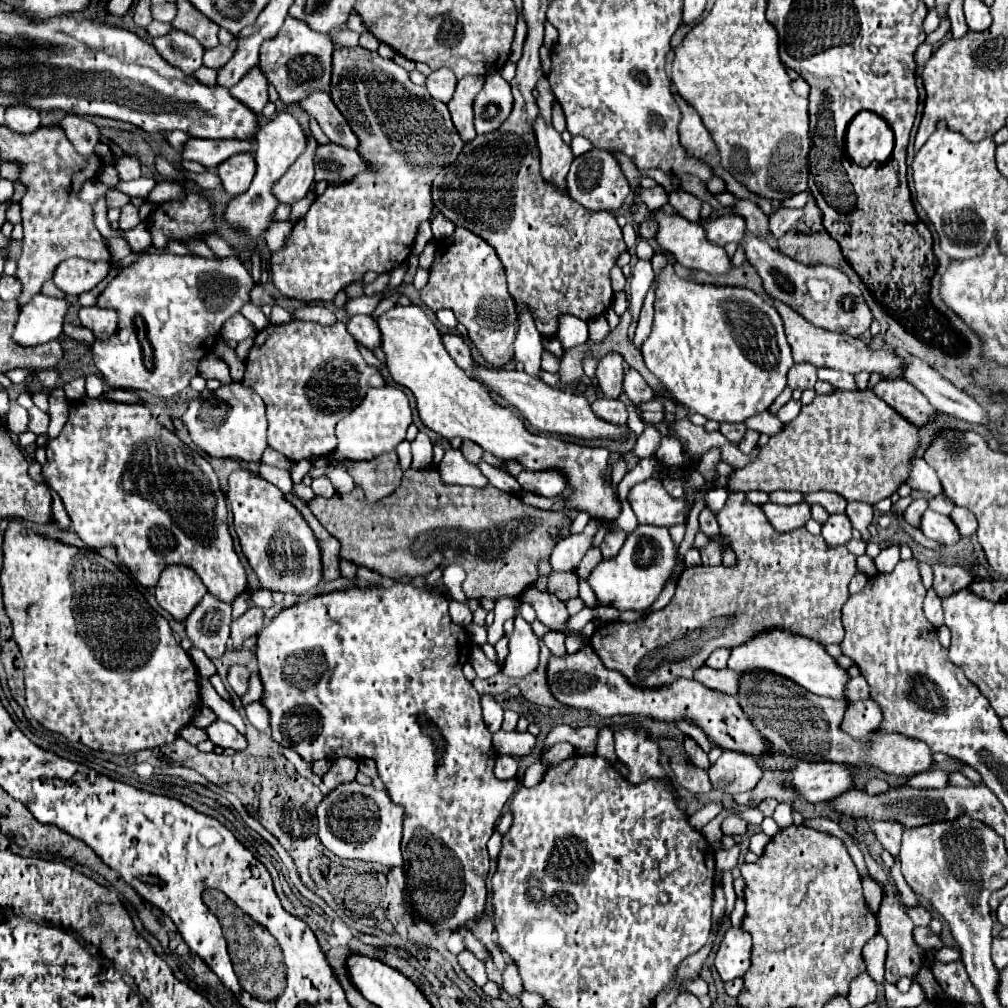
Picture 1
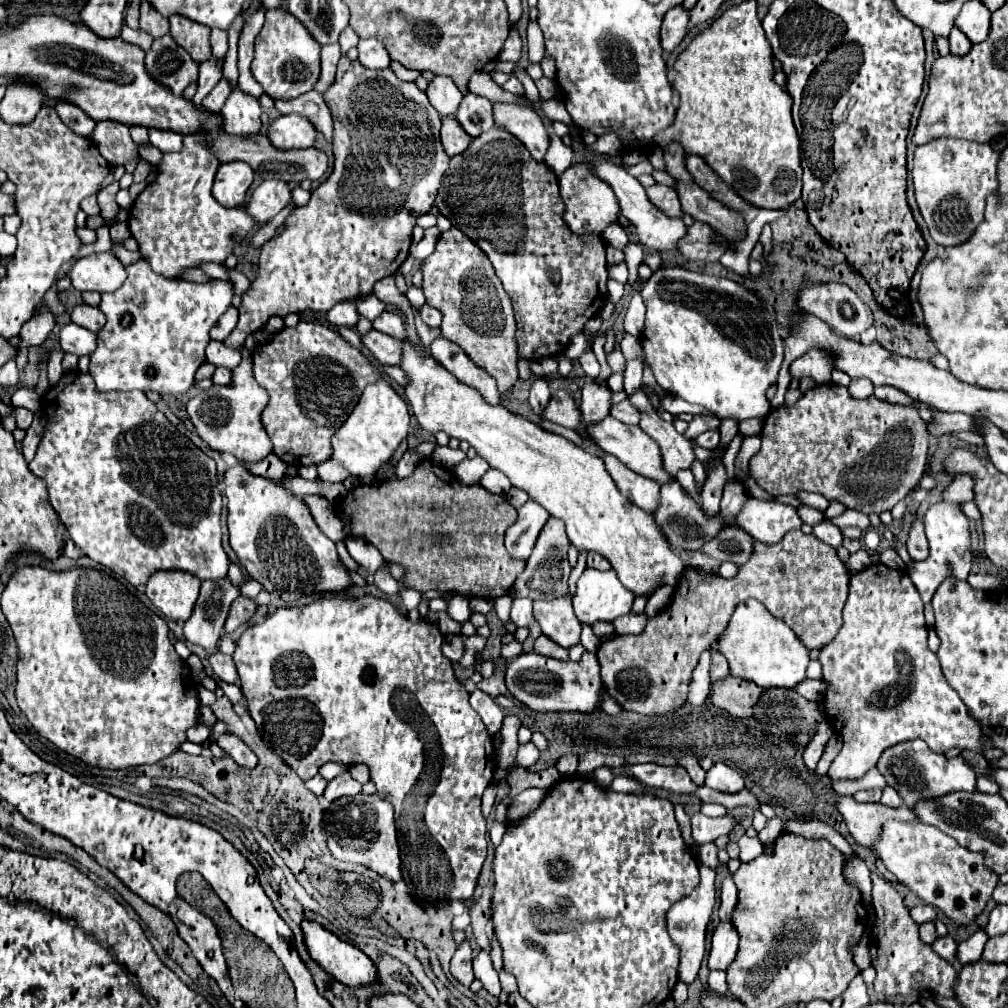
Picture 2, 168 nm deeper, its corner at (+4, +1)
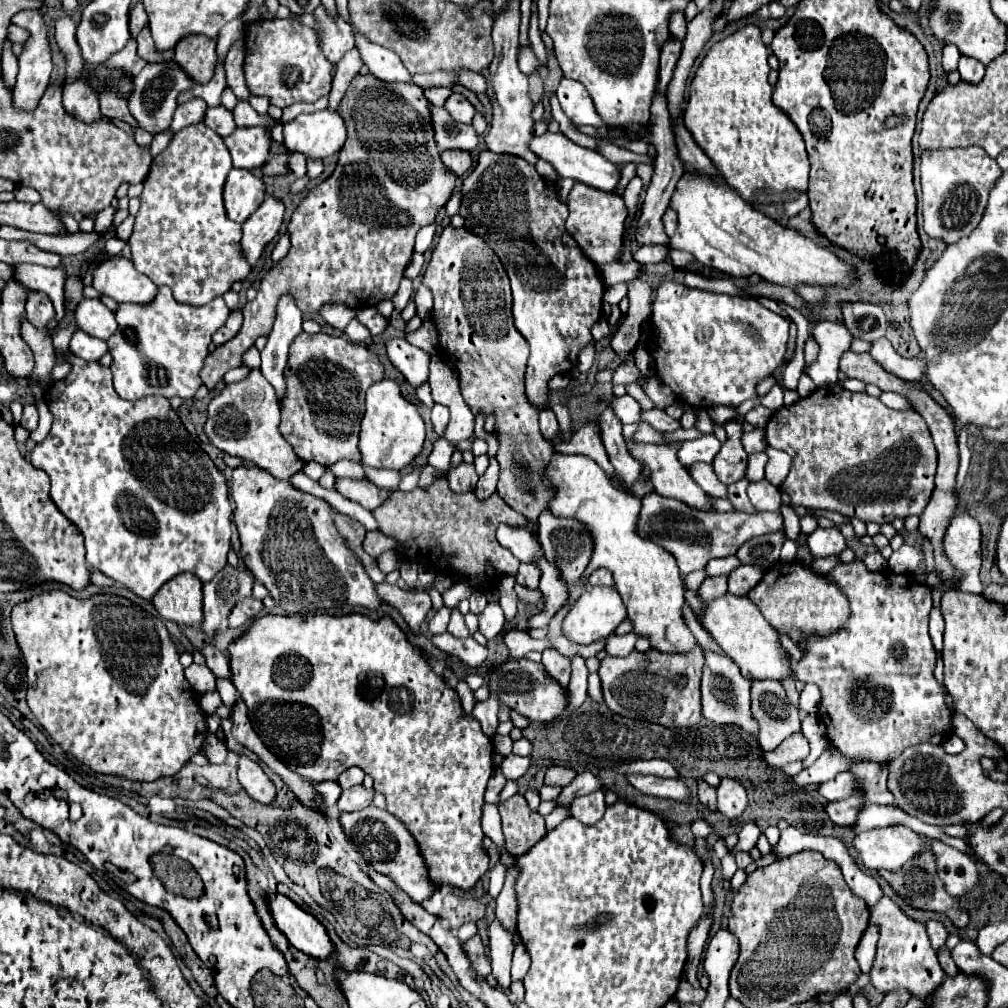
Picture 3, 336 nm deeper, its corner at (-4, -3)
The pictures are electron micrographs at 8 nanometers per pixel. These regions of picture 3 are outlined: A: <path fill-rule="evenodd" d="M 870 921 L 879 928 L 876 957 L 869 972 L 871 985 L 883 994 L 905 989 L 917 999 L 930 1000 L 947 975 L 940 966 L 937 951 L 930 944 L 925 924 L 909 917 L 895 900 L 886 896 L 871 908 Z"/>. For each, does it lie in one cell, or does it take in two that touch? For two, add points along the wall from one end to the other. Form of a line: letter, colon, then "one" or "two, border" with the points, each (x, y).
A: one

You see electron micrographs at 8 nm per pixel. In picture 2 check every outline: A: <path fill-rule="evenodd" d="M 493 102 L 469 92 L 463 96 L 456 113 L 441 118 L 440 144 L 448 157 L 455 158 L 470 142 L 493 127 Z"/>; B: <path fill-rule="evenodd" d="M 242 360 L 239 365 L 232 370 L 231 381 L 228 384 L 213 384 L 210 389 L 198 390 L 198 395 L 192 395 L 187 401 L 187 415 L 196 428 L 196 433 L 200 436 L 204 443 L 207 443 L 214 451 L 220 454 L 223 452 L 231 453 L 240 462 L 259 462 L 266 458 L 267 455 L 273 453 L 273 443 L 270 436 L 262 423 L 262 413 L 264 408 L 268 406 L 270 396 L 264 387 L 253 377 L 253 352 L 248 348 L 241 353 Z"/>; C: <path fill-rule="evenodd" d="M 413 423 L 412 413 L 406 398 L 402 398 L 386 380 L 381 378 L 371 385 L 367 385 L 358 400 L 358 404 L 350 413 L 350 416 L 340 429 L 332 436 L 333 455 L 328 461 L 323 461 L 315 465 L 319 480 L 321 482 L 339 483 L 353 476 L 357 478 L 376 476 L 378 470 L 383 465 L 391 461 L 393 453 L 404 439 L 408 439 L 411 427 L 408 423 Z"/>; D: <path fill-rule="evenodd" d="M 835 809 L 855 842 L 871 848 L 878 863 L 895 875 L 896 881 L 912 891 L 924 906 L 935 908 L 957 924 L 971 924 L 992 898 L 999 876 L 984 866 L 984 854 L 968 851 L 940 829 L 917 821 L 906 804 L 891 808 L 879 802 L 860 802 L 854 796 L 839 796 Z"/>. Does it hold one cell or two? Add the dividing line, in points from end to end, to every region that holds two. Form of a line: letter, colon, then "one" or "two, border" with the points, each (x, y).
A: two, border (453, 115), (452, 117), (472, 140)
B: one
C: two, border (330, 458), (337, 460), (351, 475)
D: two, border (916, 820), (887, 819), (881, 825), (880, 832), (871, 847)

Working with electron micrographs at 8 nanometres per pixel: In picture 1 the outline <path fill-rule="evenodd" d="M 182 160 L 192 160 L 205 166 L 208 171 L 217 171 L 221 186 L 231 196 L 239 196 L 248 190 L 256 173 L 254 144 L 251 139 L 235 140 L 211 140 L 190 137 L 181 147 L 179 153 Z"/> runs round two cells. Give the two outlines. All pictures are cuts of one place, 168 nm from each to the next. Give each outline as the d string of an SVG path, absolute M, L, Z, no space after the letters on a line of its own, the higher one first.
M190 137L181 147L179 153L182 160L192 160L205 166L208 171L215 171L224 160L238 153L254 152L251 139L211 140Z
M238 153L224 160L215 169L223 189L231 196L239 196L248 190L256 173L255 153Z

